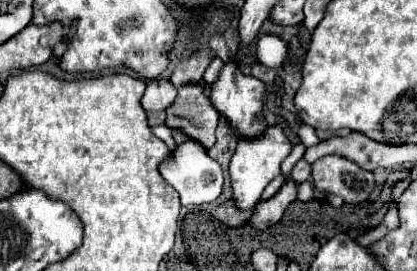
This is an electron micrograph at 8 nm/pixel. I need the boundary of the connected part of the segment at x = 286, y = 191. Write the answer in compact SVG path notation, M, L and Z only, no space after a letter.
M288 180L288 182L280 188L280 192L278 192L274 198L270 198L270 200L260 200L260 202L256 204L256 208L254 208L254 212L252 212L250 220L248 220L248 224L250 224L254 230L266 230L266 228L278 224L280 218L282 218L284 208L286 208L292 200L296 200L296 182L294 182L294 180Z

